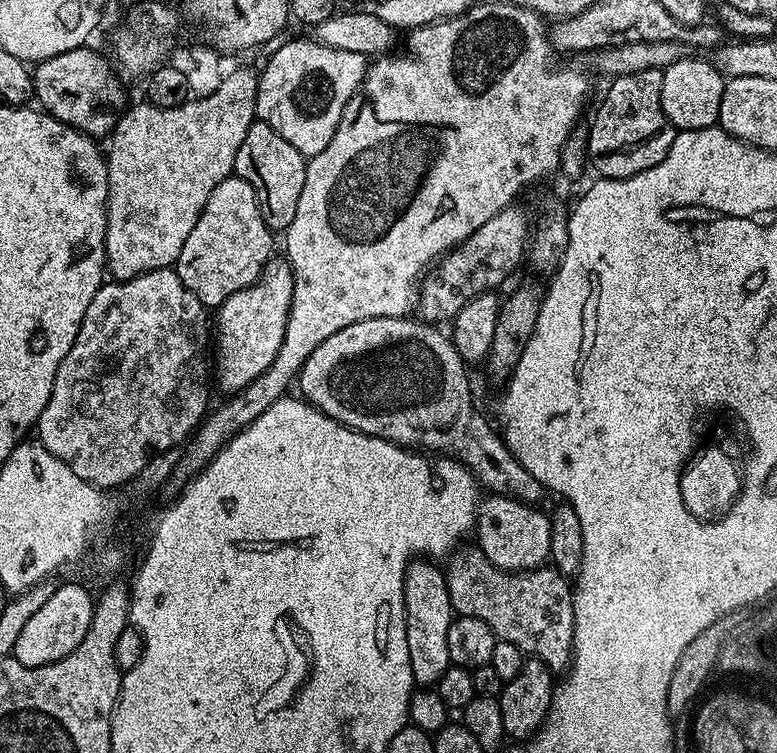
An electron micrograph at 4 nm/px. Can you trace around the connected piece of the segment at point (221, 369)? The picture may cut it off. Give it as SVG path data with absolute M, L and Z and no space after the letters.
M273 258L253 284L246 286L246 290L238 290L238 294L230 294L215 309L214 380L225 388L225 393L241 392L274 362L274 354L282 346L282 334L286 334L293 294L292 267L287 259Z

